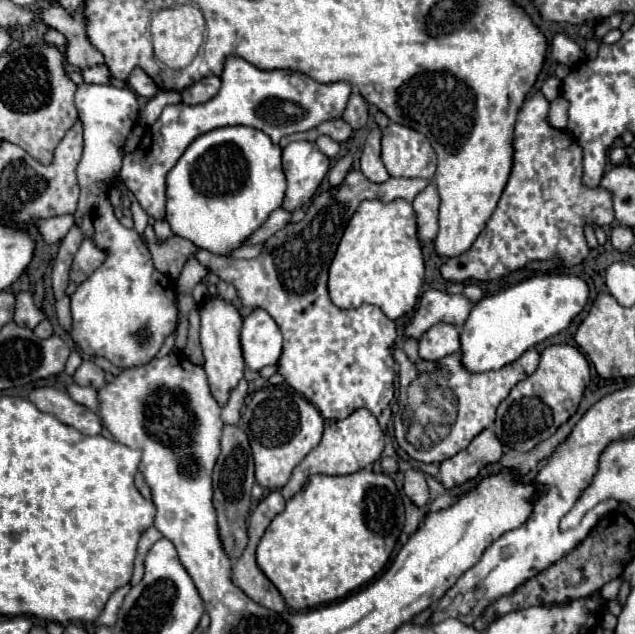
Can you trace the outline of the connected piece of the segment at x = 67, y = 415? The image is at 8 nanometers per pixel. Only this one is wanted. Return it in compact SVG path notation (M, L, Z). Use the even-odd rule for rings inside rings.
M35 388L29 394L29 400L47 414L53 414L57 420L61 420L67 426L73 426L81 434L93 436L101 432L101 420L95 412L87 410L85 406L71 400L71 396L59 388Z

